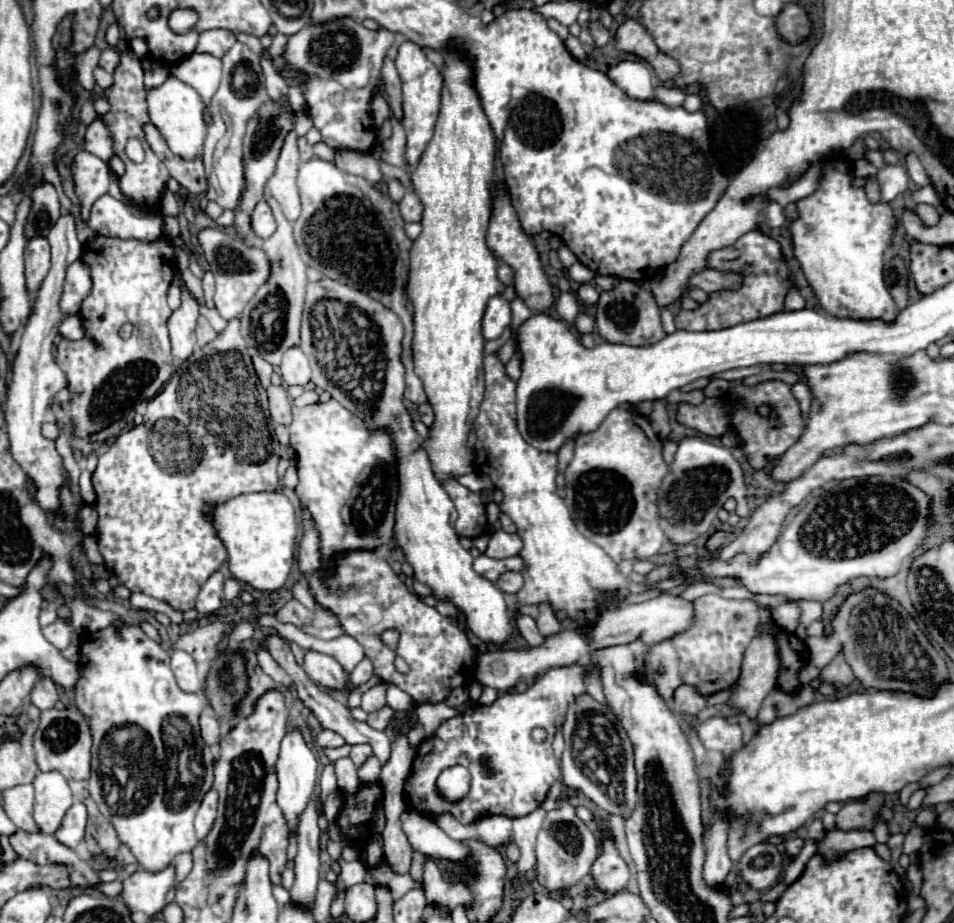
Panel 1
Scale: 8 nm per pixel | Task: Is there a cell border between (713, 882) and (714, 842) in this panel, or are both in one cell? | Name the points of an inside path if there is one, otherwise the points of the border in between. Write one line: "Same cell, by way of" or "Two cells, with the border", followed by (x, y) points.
Same cell, by way of (713, 862)

